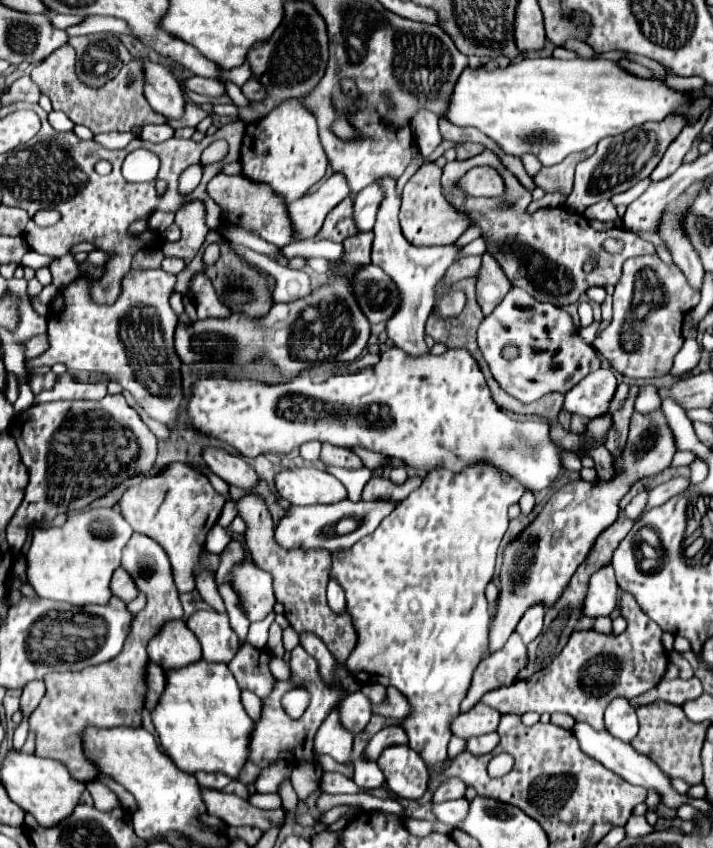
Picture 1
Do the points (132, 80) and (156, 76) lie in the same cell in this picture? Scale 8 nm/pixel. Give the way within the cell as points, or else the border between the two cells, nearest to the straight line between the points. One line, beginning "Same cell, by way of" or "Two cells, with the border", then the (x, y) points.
Two cells, with the border (141, 60), (144, 79), (146, 80), (146, 83), (144, 83), (144, 95), (151, 108), (166, 119)

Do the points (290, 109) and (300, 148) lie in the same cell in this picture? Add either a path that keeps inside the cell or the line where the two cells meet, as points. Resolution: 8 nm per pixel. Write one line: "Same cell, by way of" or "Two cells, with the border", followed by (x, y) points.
Same cell, by way of (298, 139)

